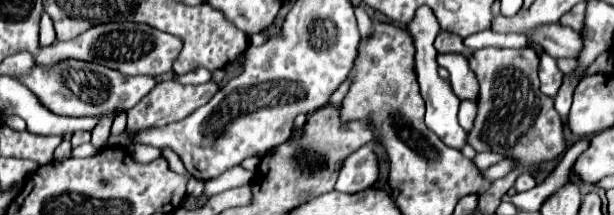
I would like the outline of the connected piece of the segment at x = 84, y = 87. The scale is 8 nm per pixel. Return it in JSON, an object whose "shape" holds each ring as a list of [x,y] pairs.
{"shape":[[[58,61],[52,65],[52,69],[40,69],[40,65],[34,65],[32,73],[28,77],[16,77],[22,85],[26,85],[46,109],[50,109],[56,115],[70,115],[70,117],[84,117],[84,115],[98,115],[104,117],[98,127],[102,131],[108,131],[112,125],[110,115],[114,109],[130,109],[144,97],[156,81],[152,77],[130,77],[122,75],[120,71],[108,69],[104,65],[96,65],[92,61]]]}

